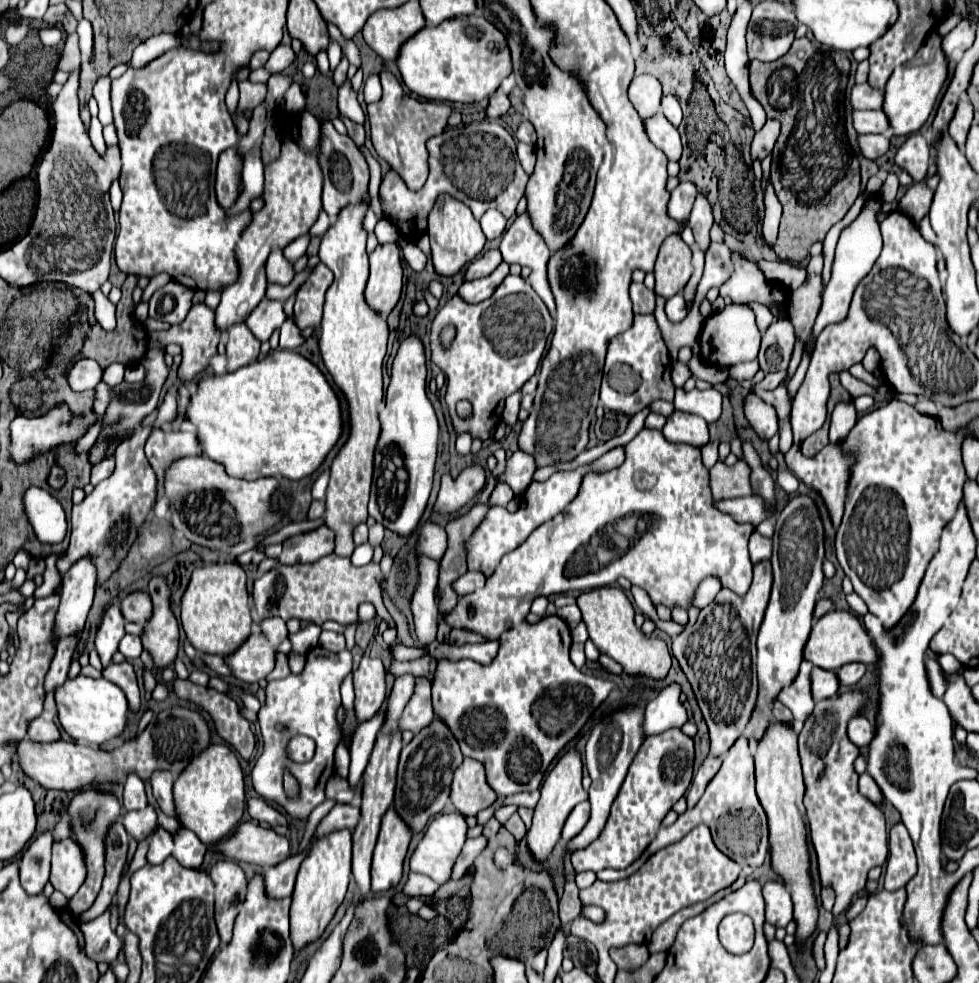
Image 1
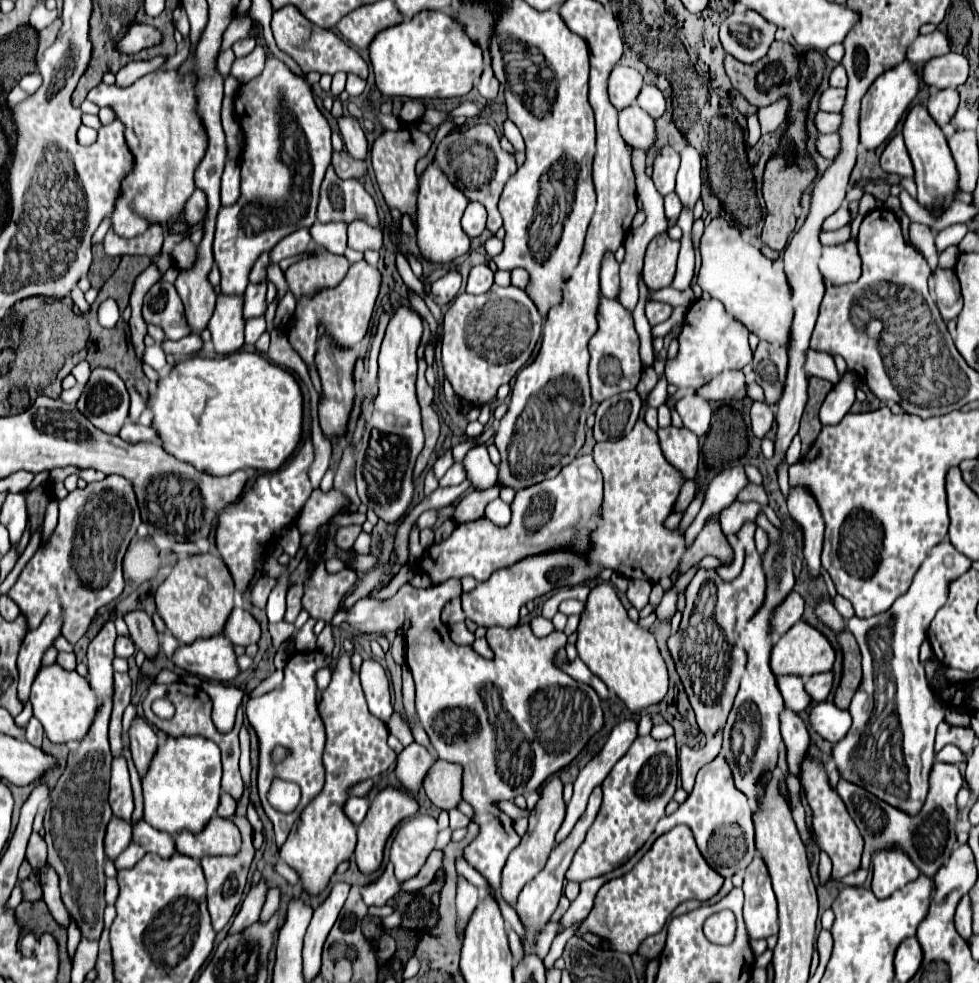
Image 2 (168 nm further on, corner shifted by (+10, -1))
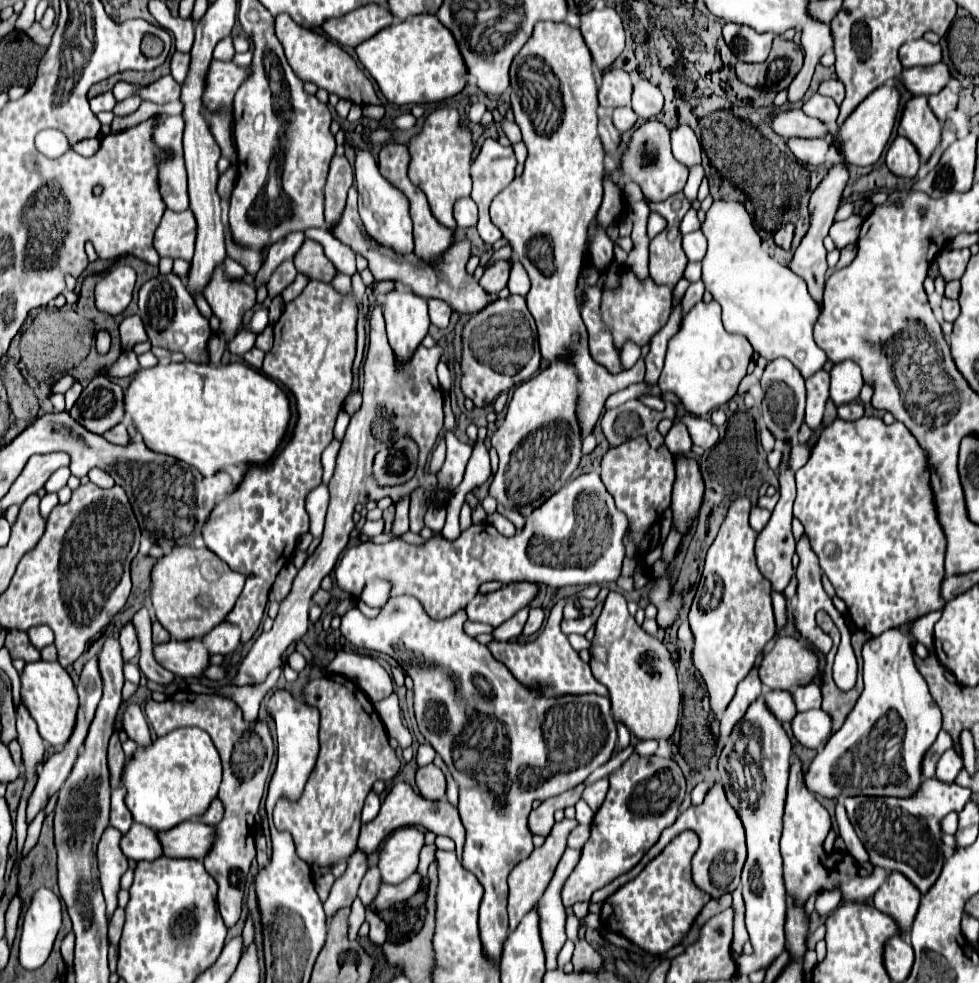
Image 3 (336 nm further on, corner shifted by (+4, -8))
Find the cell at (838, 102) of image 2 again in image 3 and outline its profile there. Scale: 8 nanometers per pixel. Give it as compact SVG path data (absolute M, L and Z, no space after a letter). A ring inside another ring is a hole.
M814 94L810 100L806 100L802 104L802 112L810 118L818 118L820 122L824 122L828 126L832 126L838 118L838 106L834 104L834 100L820 96L820 94Z

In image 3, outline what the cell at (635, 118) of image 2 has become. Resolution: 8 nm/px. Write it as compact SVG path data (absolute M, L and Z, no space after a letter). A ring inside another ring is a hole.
M626 106L626 108L614 108L612 120L614 120L614 126L620 132L626 132L626 130L630 130L636 124L636 114L634 114L634 110L630 106Z

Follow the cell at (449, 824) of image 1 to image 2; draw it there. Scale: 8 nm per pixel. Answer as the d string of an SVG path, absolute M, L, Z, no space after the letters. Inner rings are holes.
M418 815L398 825L390 849L390 861L394 863L398 881L408 881L408 877L414 877L422 869L436 845L436 837L438 821L430 815Z

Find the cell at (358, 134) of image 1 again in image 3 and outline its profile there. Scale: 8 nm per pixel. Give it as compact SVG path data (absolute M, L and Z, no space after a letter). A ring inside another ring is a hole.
M334 156L326 186L324 186L324 216L326 216L326 228L334 228L338 224L338 218L342 216L342 208L346 206L346 194L354 182L354 170L352 164L346 158Z

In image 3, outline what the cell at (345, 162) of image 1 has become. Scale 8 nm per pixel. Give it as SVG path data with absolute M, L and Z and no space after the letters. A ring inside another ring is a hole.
M352 186L350 192L348 192L346 210L344 210L338 226L332 230L332 234L340 242L348 244L356 254L362 254L368 260L368 270L372 272L372 276L374 276L376 282L392 280L396 284L404 284L404 286L412 288L414 294L424 296L424 298L446 300L446 304L450 304L452 312L456 312L456 314L468 314L468 316L474 316L476 312L482 312L482 308L486 308L486 304L492 304L496 300L496 296L484 292L484 288L474 280L474 276L466 272L466 262L470 258L470 248L472 248L470 240L460 240L458 244L454 244L434 266L424 264L414 254L406 254L406 256L396 254L390 248L382 248L372 238L368 238L368 234L364 232L364 224L362 224L362 220L358 216L356 200L358 200L358 194L356 194L356 188Z

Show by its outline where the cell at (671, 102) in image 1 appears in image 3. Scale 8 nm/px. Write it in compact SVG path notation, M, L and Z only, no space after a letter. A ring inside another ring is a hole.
M648 80L634 82L632 92L632 110L638 114L640 120L648 120L650 116L656 116L664 106L664 96L658 86L650 84Z

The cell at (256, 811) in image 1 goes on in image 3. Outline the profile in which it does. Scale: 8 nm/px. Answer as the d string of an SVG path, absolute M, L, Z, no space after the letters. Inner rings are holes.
M214 798L214 800L210 802L210 808L208 808L198 820L204 822L204 824L208 824L208 826L218 824L218 822L222 820L222 802L220 802L218 798Z

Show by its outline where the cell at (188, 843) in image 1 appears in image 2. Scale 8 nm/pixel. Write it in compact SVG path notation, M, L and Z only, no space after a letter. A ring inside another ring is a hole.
M140 821L138 825L134 825L134 843L140 843L146 851L150 853L158 853L160 857L168 859L176 853L176 847L172 845L172 835L164 833L164 831L156 831L152 825Z

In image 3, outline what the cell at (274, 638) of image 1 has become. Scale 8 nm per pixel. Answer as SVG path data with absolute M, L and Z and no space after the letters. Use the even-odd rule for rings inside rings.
M222 622L214 630L210 630L206 636L202 636L202 642L212 654L222 654L222 656L232 654L240 644L238 628L228 622Z

